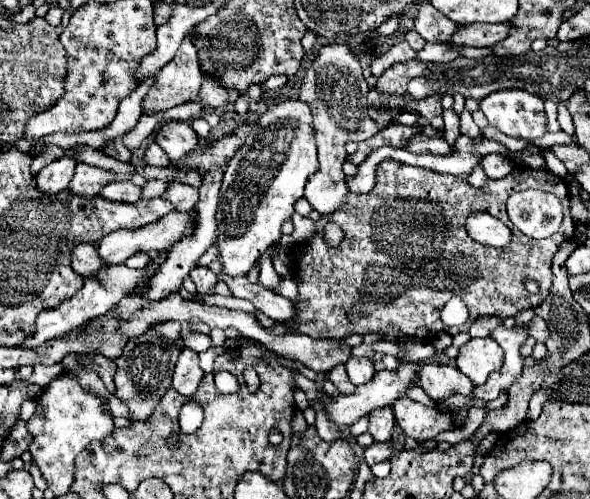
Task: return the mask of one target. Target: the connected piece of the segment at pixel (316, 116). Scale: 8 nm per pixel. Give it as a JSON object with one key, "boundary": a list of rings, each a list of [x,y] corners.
{"boundary":[[[343,43],[323,45],[307,69],[299,89],[299,99],[311,107],[319,147],[319,171],[307,179],[305,197],[319,213],[337,211],[343,207],[343,201],[349,193],[345,185],[345,173],[341,171],[341,165],[347,159],[343,145],[349,141],[361,141],[361,137],[373,137],[379,131],[375,121],[367,115],[367,93],[369,85],[363,79],[361,63],[351,47]]]}

